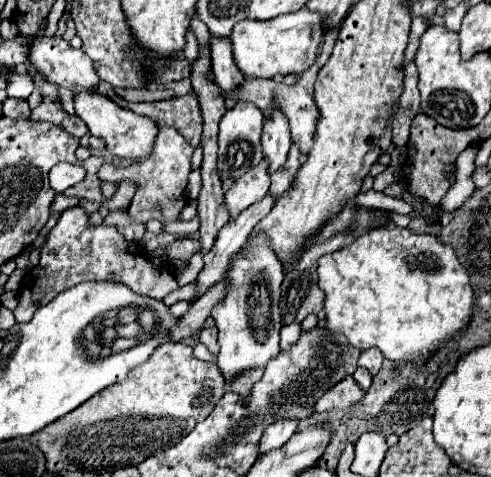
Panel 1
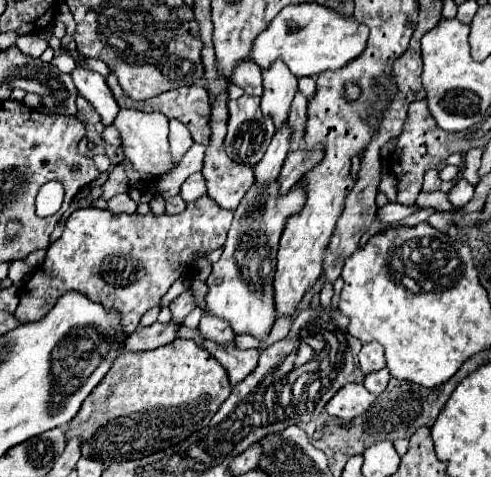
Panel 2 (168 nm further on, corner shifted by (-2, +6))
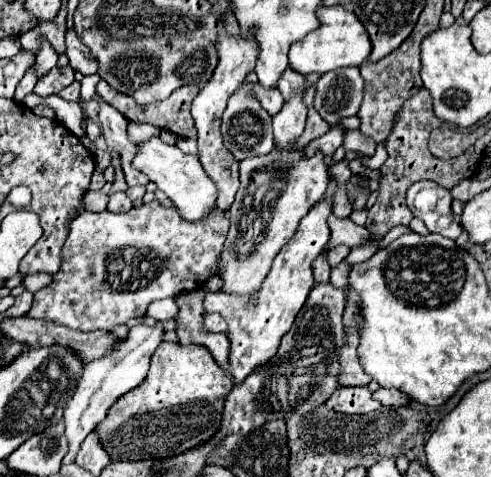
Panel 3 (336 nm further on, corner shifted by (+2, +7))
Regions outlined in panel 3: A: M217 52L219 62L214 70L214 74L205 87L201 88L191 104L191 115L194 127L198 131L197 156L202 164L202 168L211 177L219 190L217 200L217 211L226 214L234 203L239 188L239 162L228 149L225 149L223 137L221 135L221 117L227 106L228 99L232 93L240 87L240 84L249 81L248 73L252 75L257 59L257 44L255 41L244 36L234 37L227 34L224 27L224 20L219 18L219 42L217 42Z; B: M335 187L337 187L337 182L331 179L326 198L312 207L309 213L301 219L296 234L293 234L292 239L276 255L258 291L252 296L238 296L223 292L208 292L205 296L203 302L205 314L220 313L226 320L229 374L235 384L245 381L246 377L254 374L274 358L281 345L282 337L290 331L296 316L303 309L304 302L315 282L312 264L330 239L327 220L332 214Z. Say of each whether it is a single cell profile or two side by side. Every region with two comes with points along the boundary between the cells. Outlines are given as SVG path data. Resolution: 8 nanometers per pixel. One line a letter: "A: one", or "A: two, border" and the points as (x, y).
A: one
B: one

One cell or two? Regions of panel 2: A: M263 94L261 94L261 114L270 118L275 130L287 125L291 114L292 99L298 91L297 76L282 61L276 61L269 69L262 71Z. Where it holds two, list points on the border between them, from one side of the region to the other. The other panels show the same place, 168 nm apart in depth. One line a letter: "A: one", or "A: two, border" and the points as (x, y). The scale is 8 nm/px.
A: one

